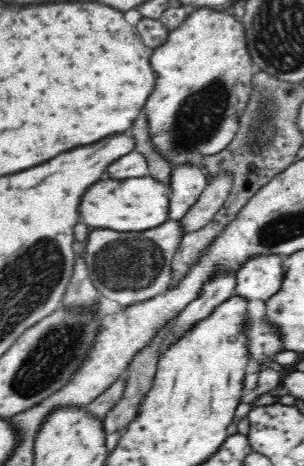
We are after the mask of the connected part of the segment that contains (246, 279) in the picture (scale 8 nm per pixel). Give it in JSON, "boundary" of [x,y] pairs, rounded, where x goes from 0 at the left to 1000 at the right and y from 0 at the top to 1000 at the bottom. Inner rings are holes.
{"boundary":[[[862,543],[829,547],[780,577],[776,633],[816,644],[891,639],[921,624],[934,599],[928,547]]]}

